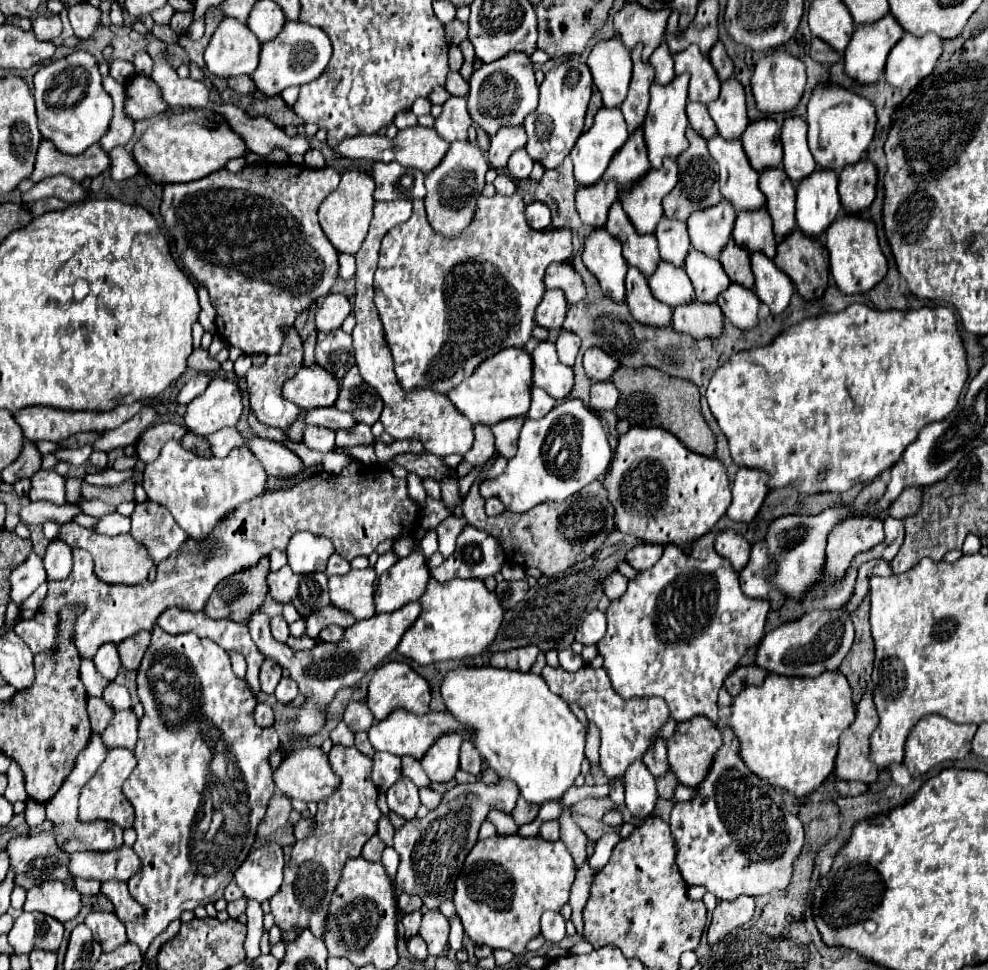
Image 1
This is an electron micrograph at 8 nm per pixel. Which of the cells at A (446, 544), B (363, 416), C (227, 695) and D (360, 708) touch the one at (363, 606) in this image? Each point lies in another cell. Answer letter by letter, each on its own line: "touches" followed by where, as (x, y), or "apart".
A: apart
B: apart
C: apart
D: apart

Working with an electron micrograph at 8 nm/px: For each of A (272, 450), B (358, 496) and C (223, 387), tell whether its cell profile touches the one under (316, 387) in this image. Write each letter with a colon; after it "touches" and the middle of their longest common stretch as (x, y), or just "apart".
A: apart
B: apart
C: apart

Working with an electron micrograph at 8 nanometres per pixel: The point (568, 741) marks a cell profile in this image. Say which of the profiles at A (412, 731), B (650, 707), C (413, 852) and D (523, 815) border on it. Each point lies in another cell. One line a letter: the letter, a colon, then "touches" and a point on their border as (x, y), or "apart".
A: touches (458, 722)
B: touches (551, 690)
C: touches (513, 783)
D: touches (529, 802)

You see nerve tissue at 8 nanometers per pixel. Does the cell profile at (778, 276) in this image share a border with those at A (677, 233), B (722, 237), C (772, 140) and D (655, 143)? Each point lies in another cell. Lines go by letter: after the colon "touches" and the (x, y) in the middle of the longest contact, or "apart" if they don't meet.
A: apart
B: apart
C: apart
D: apart

